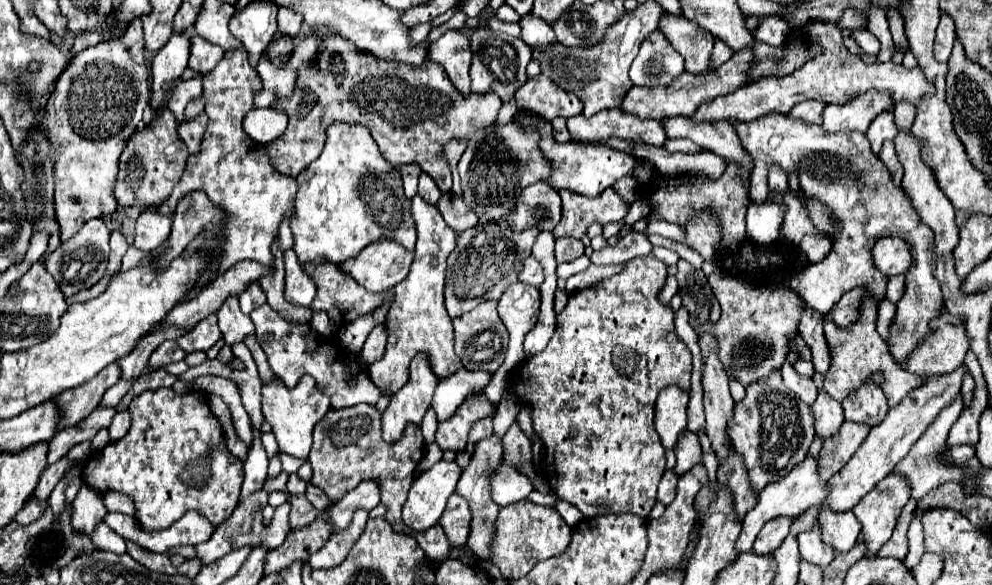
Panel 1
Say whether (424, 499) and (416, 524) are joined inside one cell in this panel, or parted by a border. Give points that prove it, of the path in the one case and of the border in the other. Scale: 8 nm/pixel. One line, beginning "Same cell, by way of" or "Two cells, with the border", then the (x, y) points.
Same cell, by way of (419, 512)

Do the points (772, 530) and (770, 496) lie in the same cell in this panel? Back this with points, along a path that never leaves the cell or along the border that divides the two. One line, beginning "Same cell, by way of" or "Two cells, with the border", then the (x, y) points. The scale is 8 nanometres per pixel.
Two cells, with the border (752, 550), (755, 539), (759, 534), (759, 531), (761, 531), (763, 525), (768, 520), (779, 518), (780, 516), (788, 516), (788, 518), (793, 519)

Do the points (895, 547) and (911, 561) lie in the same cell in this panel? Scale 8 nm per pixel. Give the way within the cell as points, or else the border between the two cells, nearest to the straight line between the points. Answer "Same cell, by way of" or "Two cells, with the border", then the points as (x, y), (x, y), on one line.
Two cells, with the border (904, 561), (905, 557), (907, 556), (909, 548), (908, 530), (911, 521), (914, 519), (914, 514), (916, 513), (916, 510), (918, 508)

